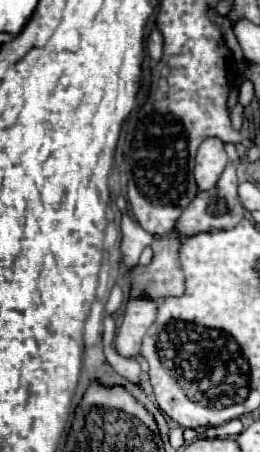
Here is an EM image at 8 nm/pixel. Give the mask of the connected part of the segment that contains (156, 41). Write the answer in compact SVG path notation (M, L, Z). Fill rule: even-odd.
M159 30L151 32L149 42L147 42L147 50L149 50L149 56L151 56L153 62L161 60L161 54L163 54L163 36L161 36Z

